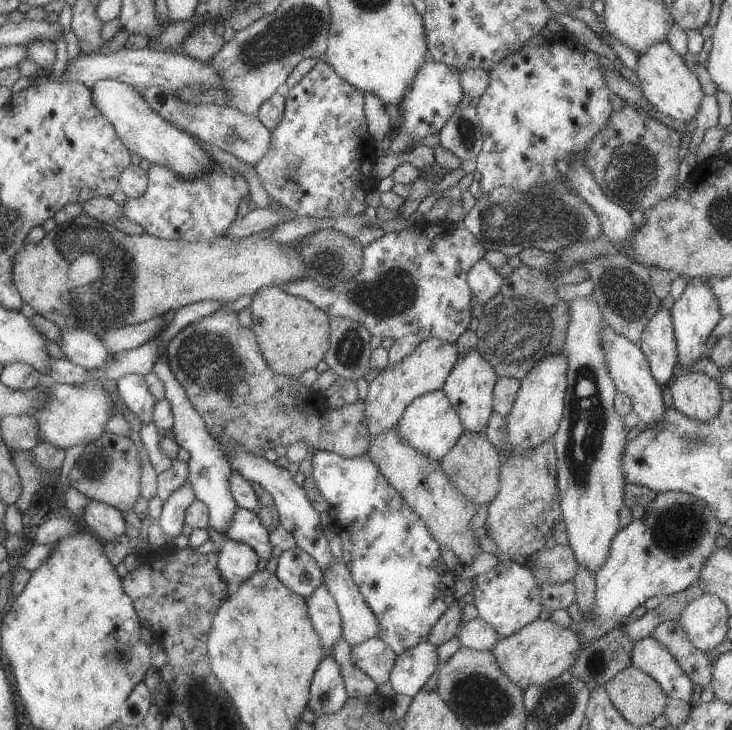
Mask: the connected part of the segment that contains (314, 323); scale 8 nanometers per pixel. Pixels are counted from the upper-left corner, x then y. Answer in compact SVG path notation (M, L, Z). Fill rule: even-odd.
M261 287L252 295L250 302L250 311L252 314L252 323L250 329L256 336L256 341L269 368L278 375L287 375L299 378L302 372L314 368L319 364L319 360L324 358L328 347L329 336L329 317L319 310L314 304L301 297L285 294L277 287Z

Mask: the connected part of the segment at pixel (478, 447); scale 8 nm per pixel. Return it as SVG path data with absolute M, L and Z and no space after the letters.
M463 431L457 442L439 460L443 472L449 482L461 494L477 506L491 502L497 494L499 482L499 467L502 461L500 452L489 442L486 434Z

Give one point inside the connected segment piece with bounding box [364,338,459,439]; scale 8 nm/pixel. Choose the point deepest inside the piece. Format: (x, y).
(423, 370)

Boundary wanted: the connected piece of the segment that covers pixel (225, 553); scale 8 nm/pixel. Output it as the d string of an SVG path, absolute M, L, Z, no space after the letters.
M226 539L218 552L216 567L226 582L239 586L257 571L259 559L257 553L247 543Z

